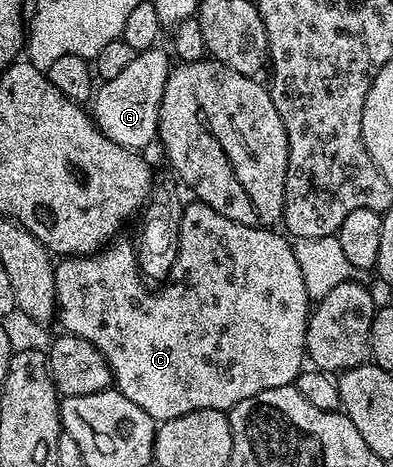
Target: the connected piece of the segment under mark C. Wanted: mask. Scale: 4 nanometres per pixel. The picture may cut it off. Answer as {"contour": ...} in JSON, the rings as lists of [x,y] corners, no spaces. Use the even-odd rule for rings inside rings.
{"contour":[[[192,201],[189,207],[187,204],[181,210],[178,257],[166,276],[166,282],[163,284],[165,287],[157,295],[151,295],[144,288],[145,280],[141,276],[140,268],[136,265],[133,244],[129,240],[127,243],[124,237],[117,238],[91,255],[61,258],[55,264],[56,276],[54,277],[58,320],[60,319],[61,325],[64,326],[61,328],[67,334],[82,337],[90,341],[90,345],[98,348],[104,354],[104,360],[112,368],[115,390],[123,393],[130,401],[134,401],[138,409],[142,409],[151,419],[157,421],[182,417],[186,413],[194,413],[202,409],[214,409],[227,413],[234,405],[238,405],[238,401],[246,401],[246,397],[254,397],[266,389],[278,389],[295,384],[306,363],[304,334],[308,328],[310,300],[306,293],[306,285],[302,281],[302,269],[298,269],[298,261],[292,252],[291,242],[279,230],[277,231],[263,227],[247,227],[238,221],[230,221],[222,217],[222,213],[210,209],[210,205]]]}

